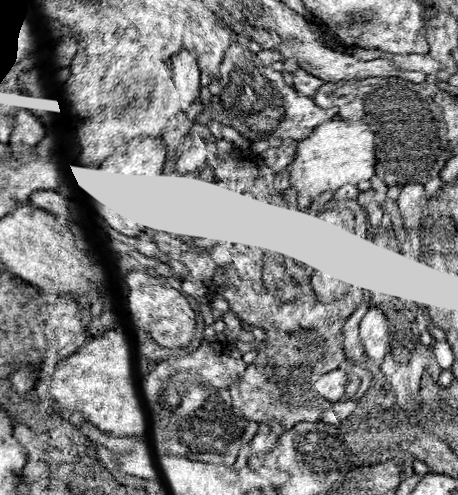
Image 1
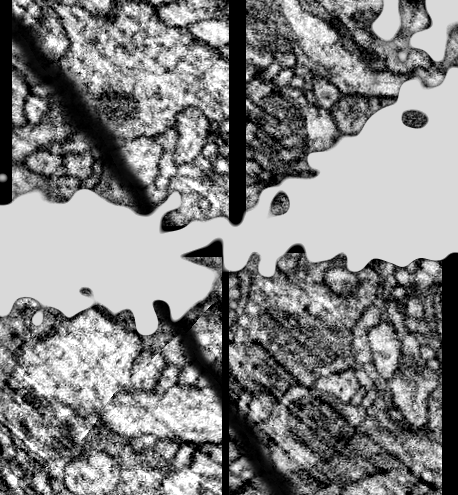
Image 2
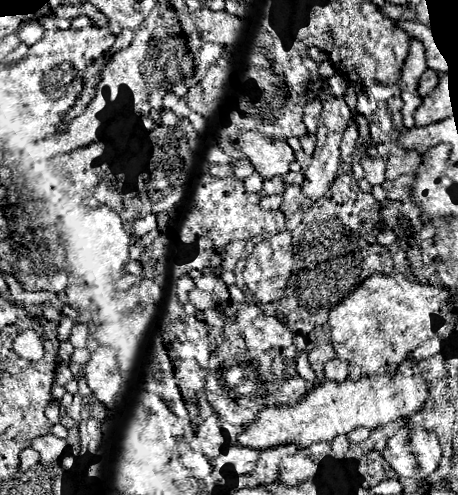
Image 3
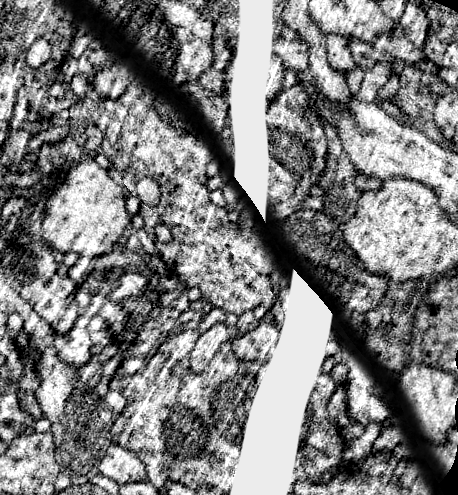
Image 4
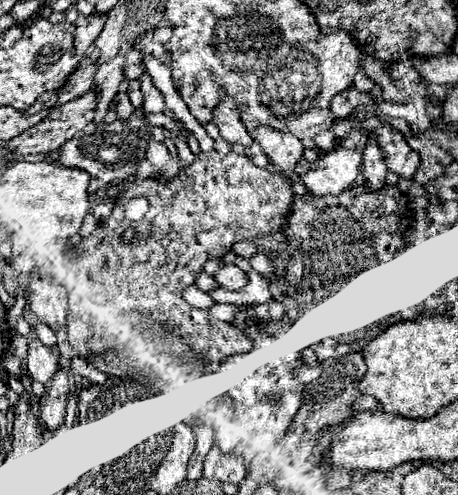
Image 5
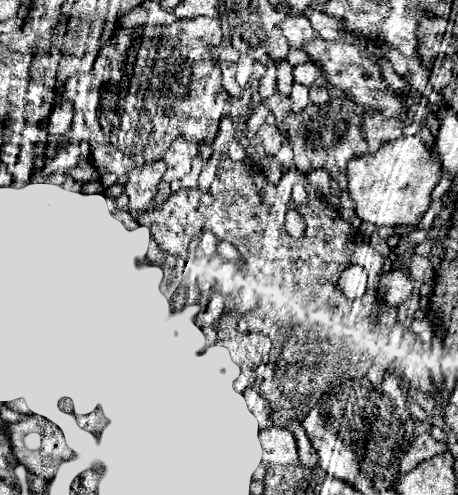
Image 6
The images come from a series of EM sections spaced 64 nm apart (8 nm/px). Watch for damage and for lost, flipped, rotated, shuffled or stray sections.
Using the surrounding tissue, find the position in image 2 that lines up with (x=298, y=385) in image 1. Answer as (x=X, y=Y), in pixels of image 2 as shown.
(x=288, y=341)

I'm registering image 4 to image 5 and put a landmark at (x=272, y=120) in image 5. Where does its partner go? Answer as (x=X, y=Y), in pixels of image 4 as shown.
(x=243, y=365)

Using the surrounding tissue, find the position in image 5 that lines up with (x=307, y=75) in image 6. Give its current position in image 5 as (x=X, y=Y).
(x=115, y=104)

